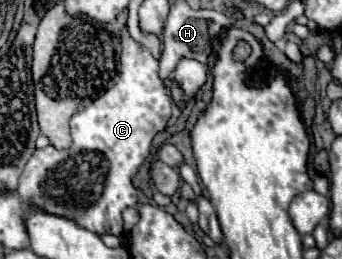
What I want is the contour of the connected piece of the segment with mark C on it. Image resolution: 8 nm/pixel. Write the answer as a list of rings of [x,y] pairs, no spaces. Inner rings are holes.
[[[122,31],[120,39],[120,81],[92,105],[72,115],[70,149],[36,149],[18,181],[18,193],[26,205],[72,219],[96,235],[110,233],[116,237],[124,231],[122,211],[138,205],[132,177],[144,165],[154,135],[166,127],[172,113],[172,97],[158,77],[158,61],[128,31]]]

